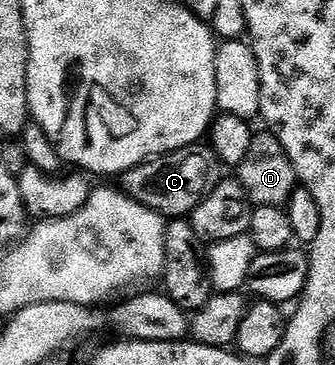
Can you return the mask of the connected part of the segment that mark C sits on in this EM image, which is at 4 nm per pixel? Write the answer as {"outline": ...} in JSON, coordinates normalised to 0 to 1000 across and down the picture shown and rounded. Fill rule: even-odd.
{"outline":[[[585,395],[528,405],[501,422],[481,422],[472,433],[451,433],[439,444],[385,460],[352,479],[349,510],[382,542],[409,559],[445,570],[463,586],[499,603],[558,597],[648,504],[672,493],[666,441],[627,395]]]}

